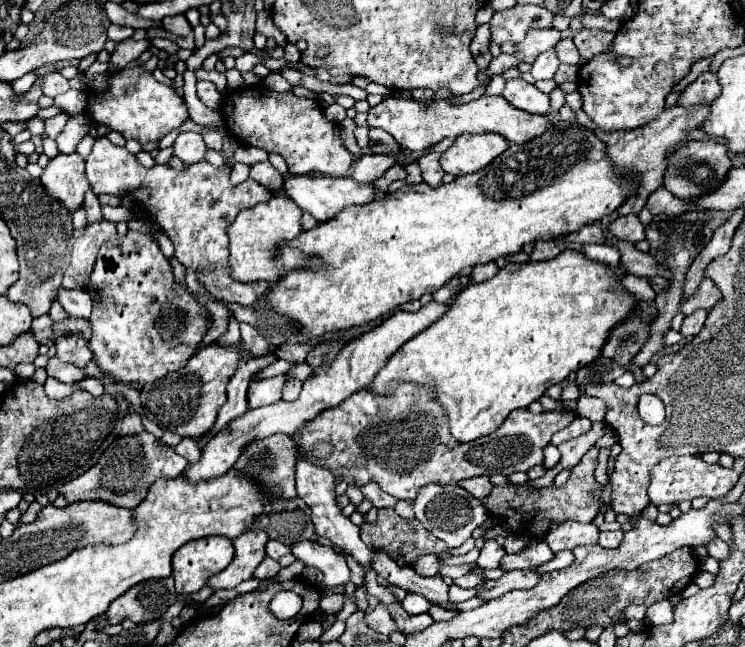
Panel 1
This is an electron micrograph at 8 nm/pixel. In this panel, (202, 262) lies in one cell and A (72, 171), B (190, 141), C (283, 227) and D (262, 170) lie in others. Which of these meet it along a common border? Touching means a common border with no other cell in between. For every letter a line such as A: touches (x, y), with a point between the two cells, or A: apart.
A: touches (86, 174)
B: touches (196, 162)
C: touches (233, 221)
D: touches (260, 184)

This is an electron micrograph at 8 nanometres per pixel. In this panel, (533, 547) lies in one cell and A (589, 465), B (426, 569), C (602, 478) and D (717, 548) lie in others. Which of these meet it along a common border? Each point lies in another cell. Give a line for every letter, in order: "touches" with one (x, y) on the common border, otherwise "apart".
A: touches (537, 538)
B: apart
C: apart
D: apart

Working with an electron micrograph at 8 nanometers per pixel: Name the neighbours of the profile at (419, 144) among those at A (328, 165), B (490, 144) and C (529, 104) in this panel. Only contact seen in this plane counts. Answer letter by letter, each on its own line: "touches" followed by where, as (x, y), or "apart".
A: apart
B: touches (484, 132)
C: touches (520, 108)

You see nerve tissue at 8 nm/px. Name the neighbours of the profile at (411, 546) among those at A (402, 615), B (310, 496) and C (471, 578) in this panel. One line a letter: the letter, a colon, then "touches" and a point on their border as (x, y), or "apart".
A: apart
B: touches (363, 541)
C: apart

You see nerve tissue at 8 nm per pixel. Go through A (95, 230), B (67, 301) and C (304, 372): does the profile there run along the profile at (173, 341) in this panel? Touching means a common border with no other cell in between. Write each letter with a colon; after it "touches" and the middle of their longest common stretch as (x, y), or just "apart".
A: touches (96, 258)
B: touches (92, 302)
C: apart

